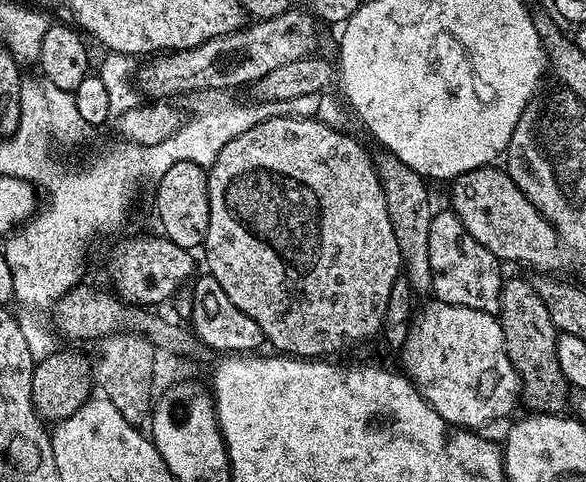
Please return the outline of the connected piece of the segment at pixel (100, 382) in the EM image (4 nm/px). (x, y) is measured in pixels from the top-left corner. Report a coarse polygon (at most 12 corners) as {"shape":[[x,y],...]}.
{"shape":[[132,331],[95,345],[95,387],[126,422],[152,419],[158,349]]}

